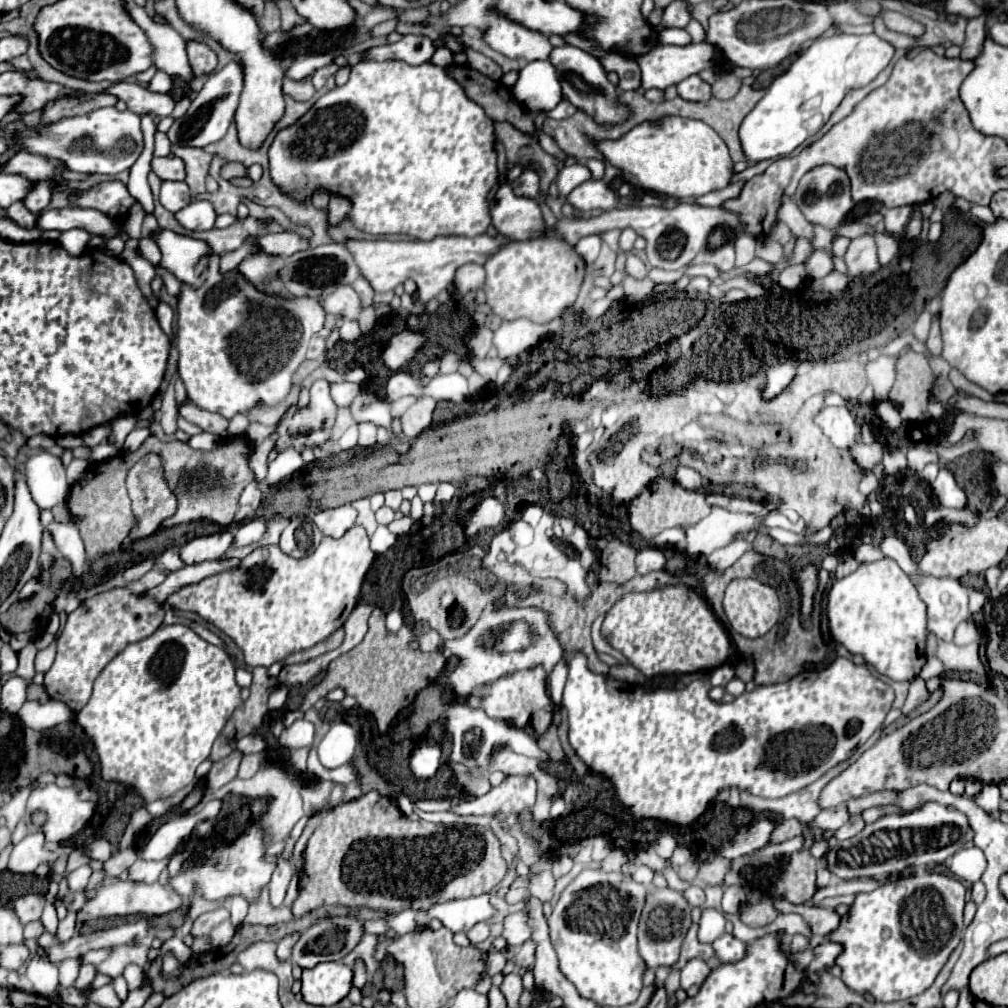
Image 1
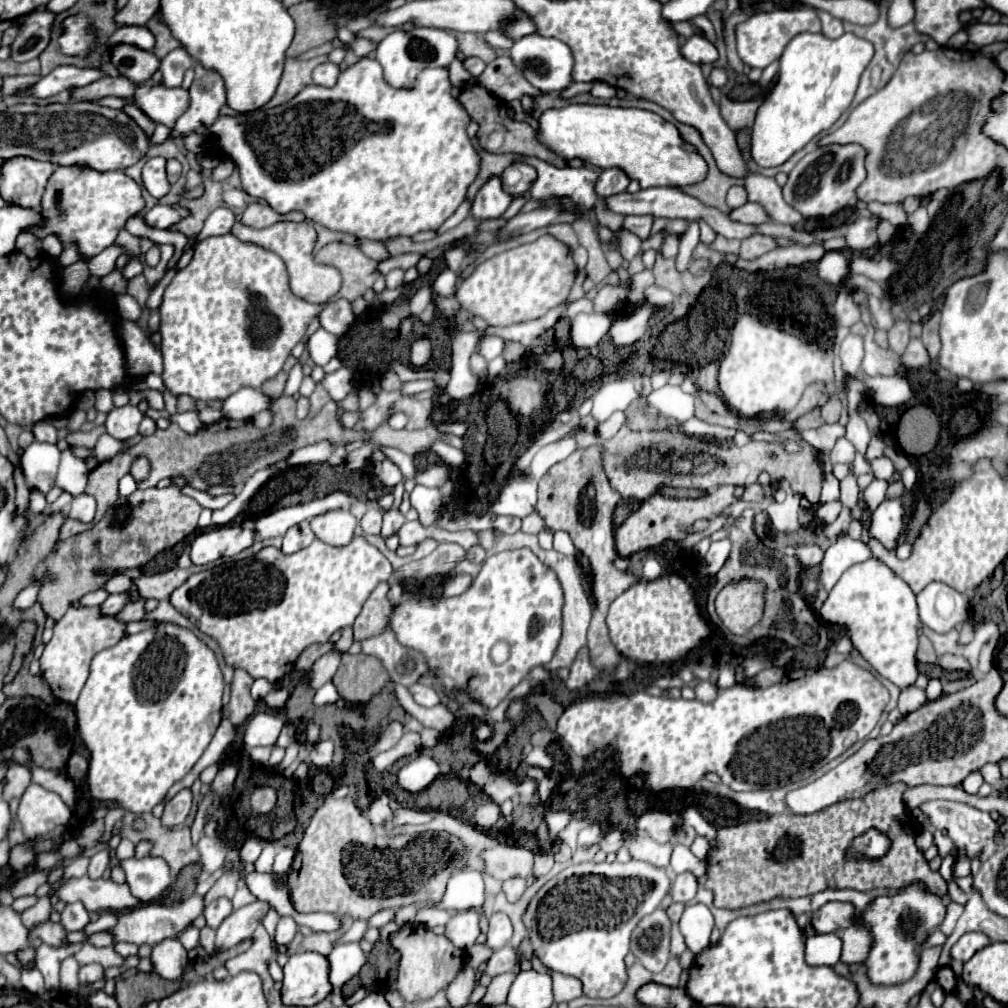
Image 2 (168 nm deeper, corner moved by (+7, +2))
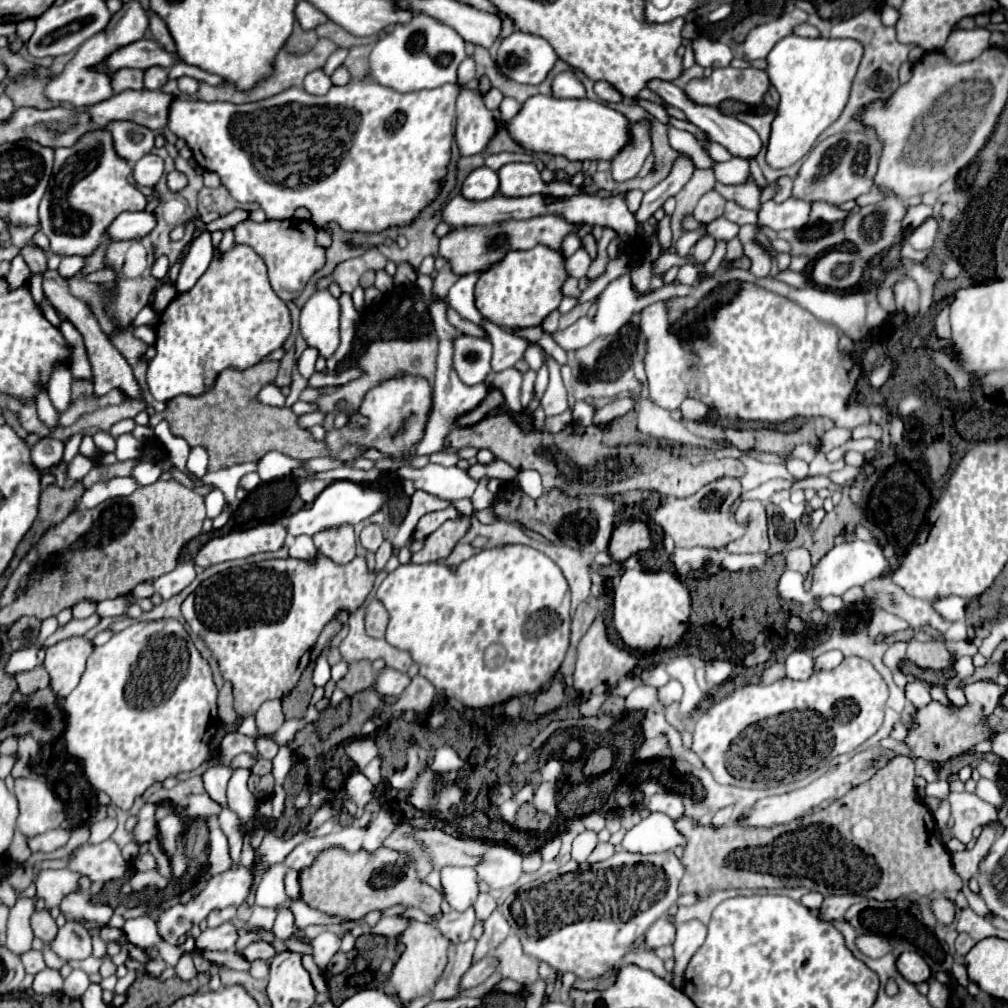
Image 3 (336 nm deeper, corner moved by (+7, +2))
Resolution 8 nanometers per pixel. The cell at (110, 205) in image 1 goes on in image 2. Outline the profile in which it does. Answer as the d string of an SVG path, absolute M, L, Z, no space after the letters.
M82 165L56 167L42 197L44 231L48 235L56 235L62 243L62 253L58 259L64 267L76 261L76 253L90 259L114 245L116 235L126 225L126 221L142 211L144 199L140 185L124 171L100 173Z

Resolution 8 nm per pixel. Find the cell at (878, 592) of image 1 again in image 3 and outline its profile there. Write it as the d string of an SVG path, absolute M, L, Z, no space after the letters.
M914 679L906 685L906 699L916 707L916 709L922 709L924 705L928 705L932 701L930 693L928 693L928 687L924 681L920 679Z

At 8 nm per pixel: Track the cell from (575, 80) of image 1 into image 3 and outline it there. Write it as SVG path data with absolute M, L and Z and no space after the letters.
M514 31L502 41L496 61L512 81L540 85L556 65L558 57L544 37Z

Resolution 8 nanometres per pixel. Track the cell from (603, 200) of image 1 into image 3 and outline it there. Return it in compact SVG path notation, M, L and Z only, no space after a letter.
M634 123L632 145L628 145L628 149L622 149L612 161L612 171L610 171L612 179L622 183L636 177L650 151L652 151L652 141L650 141L648 123Z

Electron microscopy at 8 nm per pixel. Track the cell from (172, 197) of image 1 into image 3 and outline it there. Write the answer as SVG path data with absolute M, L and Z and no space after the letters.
M144 155L134 167L134 179L138 185L156 187L160 177L164 175L164 159L158 155Z

